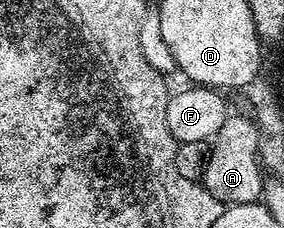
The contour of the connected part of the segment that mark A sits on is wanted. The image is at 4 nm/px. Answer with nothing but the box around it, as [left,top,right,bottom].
[203,114,264,207]

